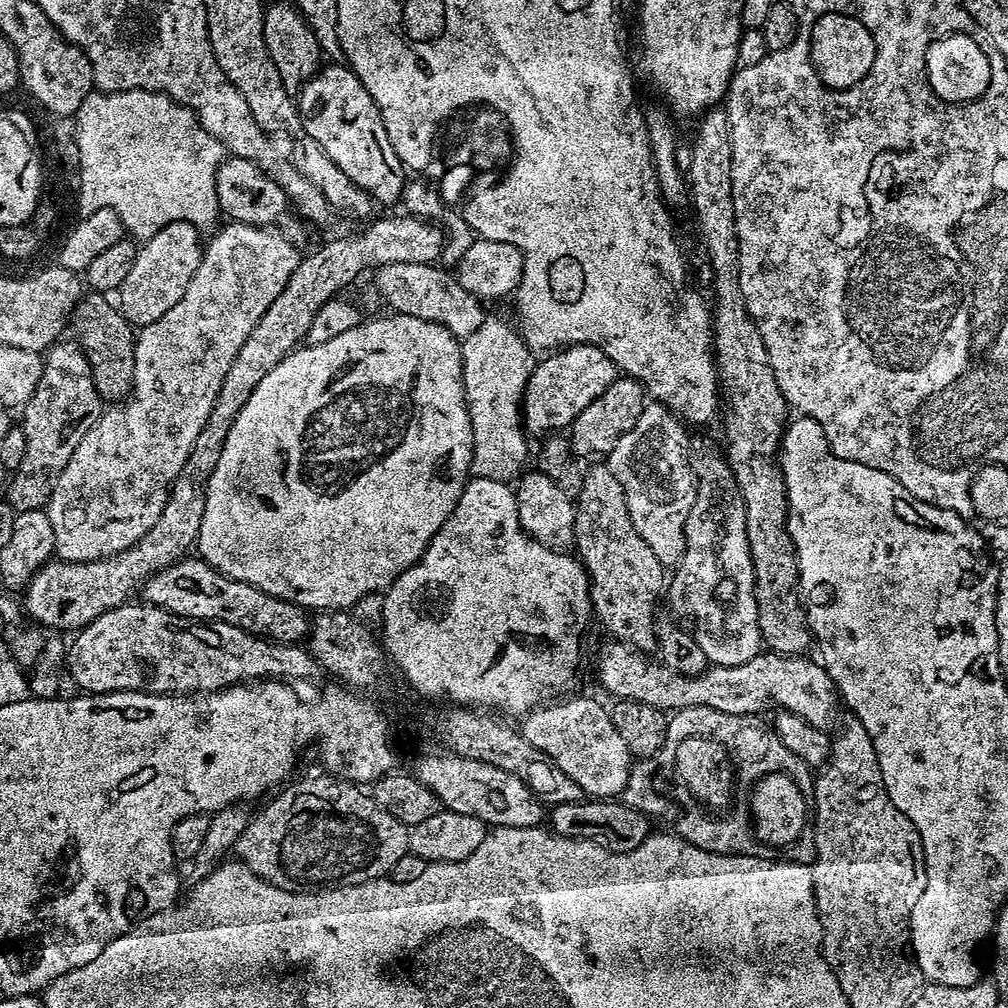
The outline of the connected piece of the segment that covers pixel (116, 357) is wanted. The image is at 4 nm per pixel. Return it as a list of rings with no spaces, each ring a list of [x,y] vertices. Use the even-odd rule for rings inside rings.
[[[87,293],[84,297],[81,297],[79,303],[76,304],[76,308],[70,317],[70,328],[73,328],[74,334],[76,337],[75,341],[77,345],[83,350],[84,356],[87,358],[88,365],[91,366],[92,372],[92,384],[95,386],[95,389],[98,390],[100,394],[100,399],[108,404],[117,404],[123,403],[124,400],[131,395],[133,388],[133,380],[134,380],[134,354],[136,353],[136,332],[133,328],[133,325],[129,323],[127,319],[123,315],[121,315],[119,309],[112,303],[112,305],[107,301],[109,300],[103,293]]]

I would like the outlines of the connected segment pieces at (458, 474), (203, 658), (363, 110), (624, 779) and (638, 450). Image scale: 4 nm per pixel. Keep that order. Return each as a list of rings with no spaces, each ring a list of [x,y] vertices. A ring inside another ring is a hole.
[[[399,314],[387,315],[380,316],[377,320],[365,319],[354,330],[346,330],[346,334],[338,334],[338,338],[330,338],[330,342],[297,347],[295,352],[290,353],[282,362],[278,362],[278,366],[274,366],[274,370],[270,370],[270,374],[266,374],[266,378],[258,384],[254,394],[250,396],[246,406],[238,414],[234,426],[230,428],[230,434],[226,438],[226,442],[222,446],[222,454],[218,458],[218,466],[214,466],[214,474],[210,474],[210,482],[206,490],[206,510],[202,514],[202,526],[194,548],[199,559],[205,560],[211,568],[226,574],[231,580],[241,580],[250,586],[258,586],[258,590],[266,590],[266,594],[274,594],[278,598],[299,604],[305,610],[348,610],[363,595],[371,592],[384,592],[403,572],[410,570],[410,566],[418,563],[420,555],[427,550],[434,534],[438,534],[438,530],[448,521],[454,506],[464,493],[465,484],[470,479],[472,451],[474,450],[472,418],[468,413],[468,397],[464,393],[462,344],[453,332],[446,330],[446,326],[442,326],[438,322],[426,322],[422,318],[410,318]]]
[[[129,602],[120,605],[120,607],[110,610],[106,614],[102,614],[98,618],[94,618],[94,622],[90,622],[85,628],[79,629],[75,633],[76,636],[66,648],[66,672],[67,675],[74,678],[77,689],[83,690],[85,693],[93,692],[155,692],[157,694],[203,694],[206,692],[216,692],[219,688],[229,688],[232,684],[243,684],[254,680],[263,680],[271,678],[274,680],[283,680],[285,682],[308,682],[318,674],[321,675],[322,669],[316,663],[316,659],[307,647],[297,646],[294,644],[278,644],[271,640],[264,639],[263,636],[255,636],[246,630],[242,630],[238,626],[230,626],[226,622],[218,622],[217,620],[187,620],[184,616],[179,616],[173,612],[168,612],[165,608],[157,608],[154,604],[147,602]]]
[[[341,64],[323,67],[301,89],[298,107],[304,129],[326,150],[338,170],[369,192],[377,205],[397,203],[404,194],[405,166],[390,142],[380,107],[370,98],[370,90],[362,86],[351,67]]]
[[[569,695],[567,698],[556,698],[532,709],[519,721],[518,730],[526,738],[526,742],[538,746],[562,770],[562,774],[574,778],[578,786],[588,798],[616,798],[628,786],[628,775],[634,763],[634,757],[629,752],[626,742],[622,742],[618,730],[612,721],[611,711],[603,708],[596,700],[588,696]]]
[[[659,402],[649,403],[642,410],[634,428],[629,433],[622,434],[621,440],[606,456],[606,465],[625,490],[626,504],[630,508],[634,526],[665,566],[679,564],[684,556],[684,551],[687,549],[686,518],[690,518],[690,506],[694,506],[696,497],[696,475],[692,473],[688,457],[690,432],[687,432],[683,426],[685,427],[681,417],[677,416],[671,408]]]

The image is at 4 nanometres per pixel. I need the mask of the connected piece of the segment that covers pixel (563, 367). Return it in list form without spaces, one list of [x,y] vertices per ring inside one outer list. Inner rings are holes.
[[[570,344],[553,351],[544,361],[537,363],[524,392],[522,420],[527,431],[556,434],[567,429],[582,410],[602,395],[618,377],[614,361],[593,344]]]

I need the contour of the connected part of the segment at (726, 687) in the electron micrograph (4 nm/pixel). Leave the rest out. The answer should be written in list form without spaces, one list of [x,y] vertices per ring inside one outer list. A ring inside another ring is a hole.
[[[608,638],[608,641],[600,648],[600,657],[596,660],[596,672],[600,675],[600,684],[608,692],[613,692],[613,697],[622,700],[637,700],[638,702],[646,702],[650,706],[655,708],[662,708],[665,710],[677,710],[679,708],[690,707],[690,706],[708,706],[713,707],[714,710],[720,710],[725,714],[734,715],[757,715],[767,713],[767,708],[772,708],[771,710],[783,710],[785,712],[793,712],[798,714],[802,718],[806,718],[812,726],[818,726],[819,728],[825,730],[832,730],[832,727],[836,724],[836,719],[840,716],[840,706],[842,707],[841,697],[838,695],[838,689],[835,684],[832,683],[832,677],[828,675],[827,667],[815,664],[812,660],[807,660],[809,657],[807,655],[801,654],[799,656],[786,656],[778,652],[771,650],[765,651],[763,654],[758,655],[753,658],[750,662],[742,662],[738,666],[722,666],[721,664],[712,664],[703,674],[700,676],[687,676],[681,672],[676,672],[675,669],[671,668],[669,664],[661,662],[659,659],[653,658],[649,655],[647,651],[640,651],[633,645],[628,644],[626,641],[620,639]]]

